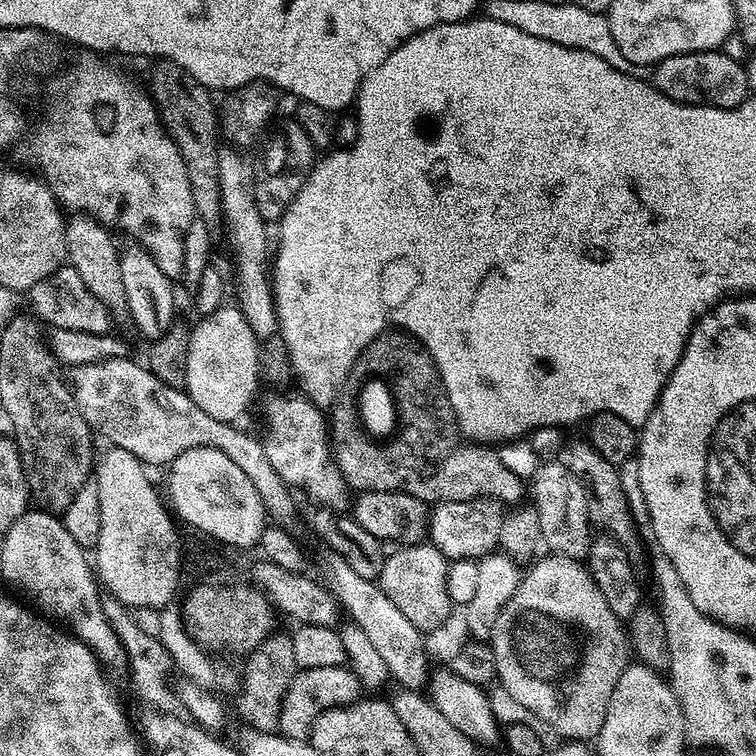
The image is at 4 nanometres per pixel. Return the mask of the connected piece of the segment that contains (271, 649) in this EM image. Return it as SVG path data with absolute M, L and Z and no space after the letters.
M268 635L252 652L247 653L244 664L244 685L240 688L240 714L259 732L276 732L280 727L282 702L290 682L298 671L294 662L294 642L291 635Z

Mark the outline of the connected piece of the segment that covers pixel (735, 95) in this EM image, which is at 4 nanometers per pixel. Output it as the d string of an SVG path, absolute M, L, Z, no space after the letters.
M724 50L683 52L667 56L656 65L652 77L659 91L680 103L713 104L717 108L736 108L749 95L745 65L724 53Z

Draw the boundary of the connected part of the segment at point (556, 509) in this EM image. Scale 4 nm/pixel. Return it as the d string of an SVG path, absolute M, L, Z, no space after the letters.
M546 460L537 465L530 484L531 495L532 492L534 494L532 504L542 524L543 543L555 555L581 559L591 551L594 539L594 531L590 528L590 496L581 477L573 474L563 461L552 461L554 460Z

